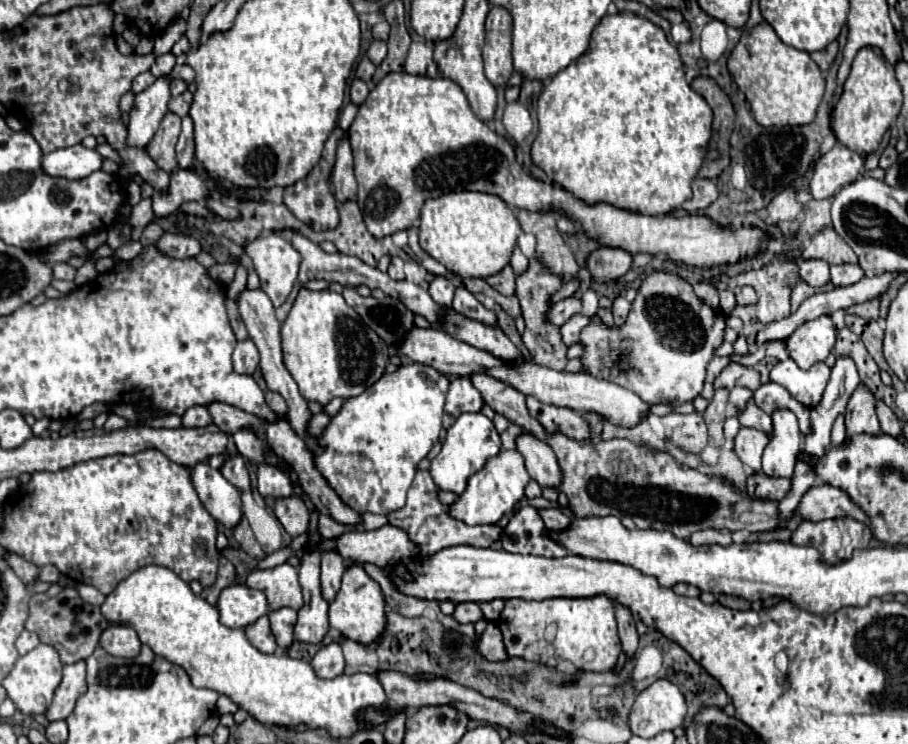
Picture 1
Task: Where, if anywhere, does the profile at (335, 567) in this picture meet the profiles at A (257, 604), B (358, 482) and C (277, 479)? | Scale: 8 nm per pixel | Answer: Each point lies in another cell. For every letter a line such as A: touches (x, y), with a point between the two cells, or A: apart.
A: apart
B: apart
C: apart

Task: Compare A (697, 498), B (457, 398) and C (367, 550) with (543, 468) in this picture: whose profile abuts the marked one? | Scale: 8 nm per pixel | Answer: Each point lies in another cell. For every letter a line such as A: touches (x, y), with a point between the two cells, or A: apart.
A: touches (553, 451)
B: apart
C: apart

